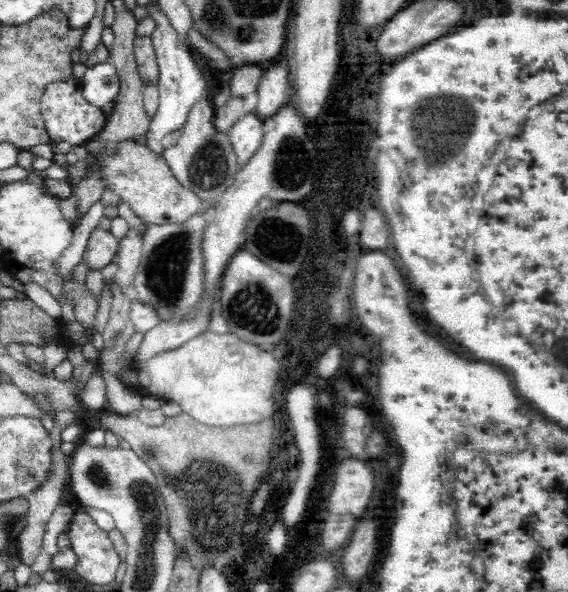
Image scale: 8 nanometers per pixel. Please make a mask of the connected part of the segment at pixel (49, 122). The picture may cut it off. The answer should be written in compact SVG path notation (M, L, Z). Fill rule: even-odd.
M74 77L52 81L46 86L41 96L41 113L51 142L56 144L69 142L74 147L92 140L104 128L107 121L107 115L103 110L84 98L81 82L76 81Z

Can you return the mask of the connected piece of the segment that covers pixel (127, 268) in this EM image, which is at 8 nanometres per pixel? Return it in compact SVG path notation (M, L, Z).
M128 228L128 234L118 241L115 283L120 288L126 288L134 282L136 270L138 270L143 247L142 234L137 230Z

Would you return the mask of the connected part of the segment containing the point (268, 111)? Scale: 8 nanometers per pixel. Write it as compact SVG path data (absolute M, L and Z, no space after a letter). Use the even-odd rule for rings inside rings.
M279 63L274 68L264 70L256 90L258 104L255 110L261 119L273 115L277 110L280 110L280 106L285 104L285 91L288 82L290 82L288 78L290 78L288 64L285 66L285 64Z

